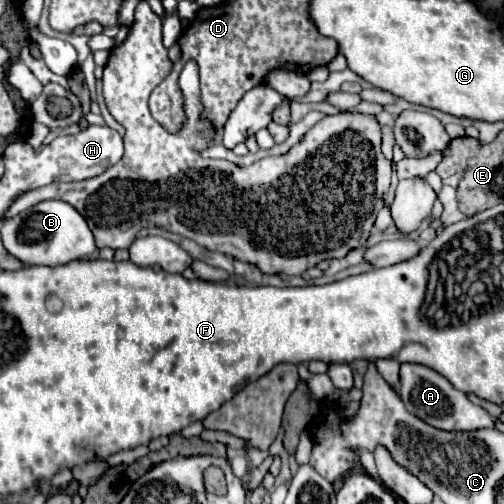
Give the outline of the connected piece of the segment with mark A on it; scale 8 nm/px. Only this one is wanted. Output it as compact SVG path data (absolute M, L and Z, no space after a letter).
M404 364L400 366L400 398L406 406L406 410L418 418L422 418L426 424L446 430L446 432L468 432L476 428L492 428L494 420L490 414L474 406L468 396L460 390L456 390L444 376L434 372L428 366L422 364Z

